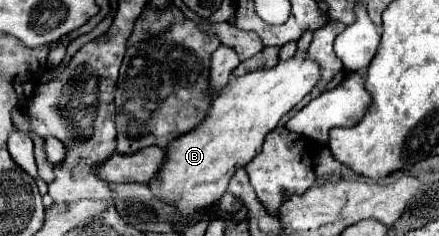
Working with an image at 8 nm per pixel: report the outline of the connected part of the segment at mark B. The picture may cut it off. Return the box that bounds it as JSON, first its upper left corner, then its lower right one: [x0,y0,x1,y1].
[149,55,319,219]

